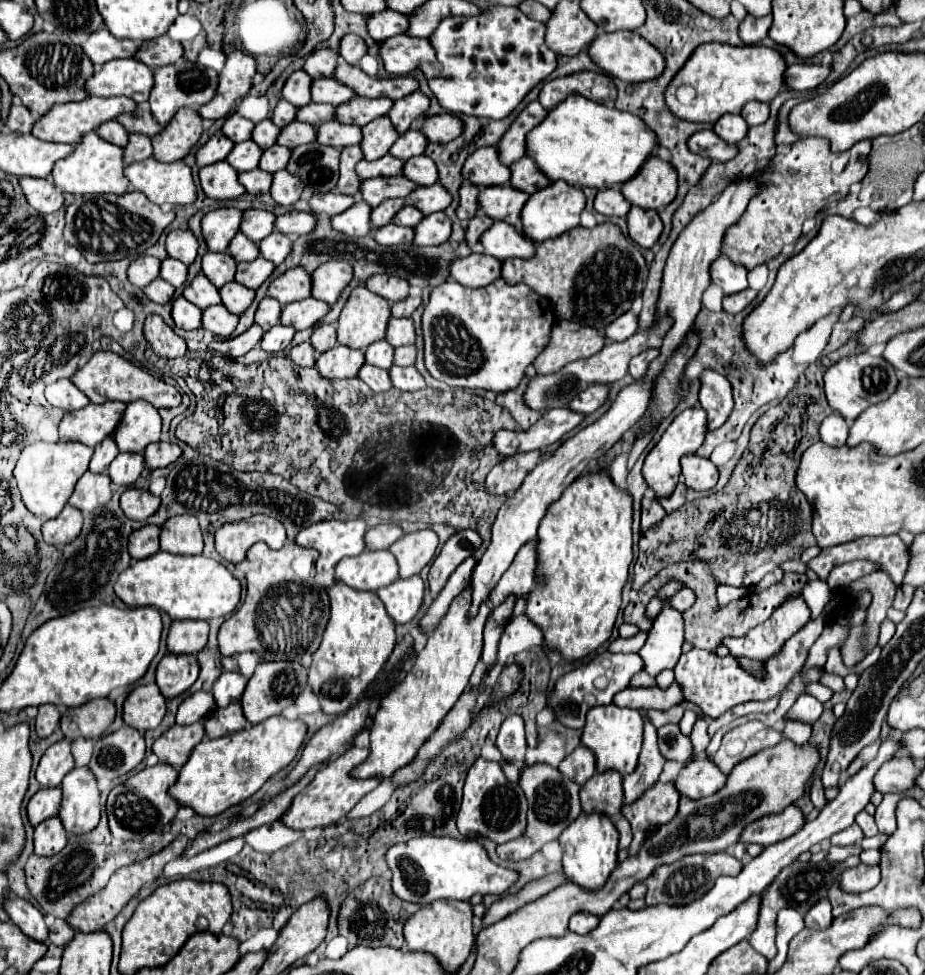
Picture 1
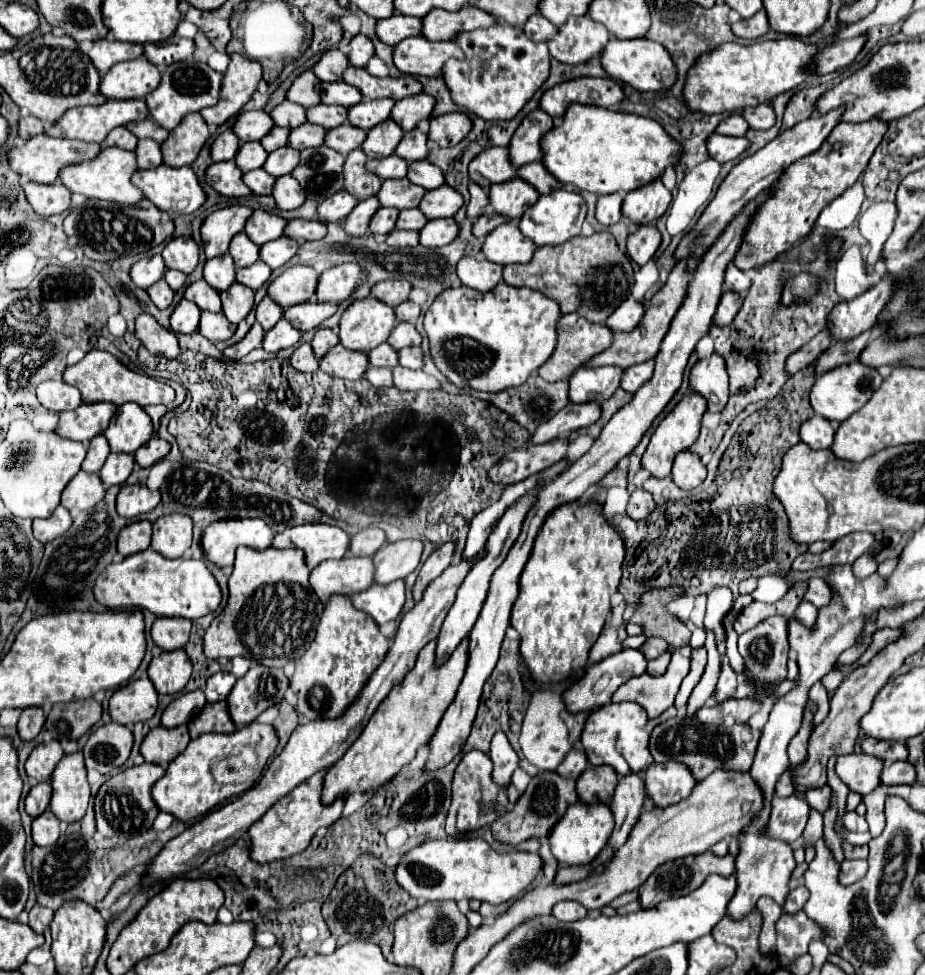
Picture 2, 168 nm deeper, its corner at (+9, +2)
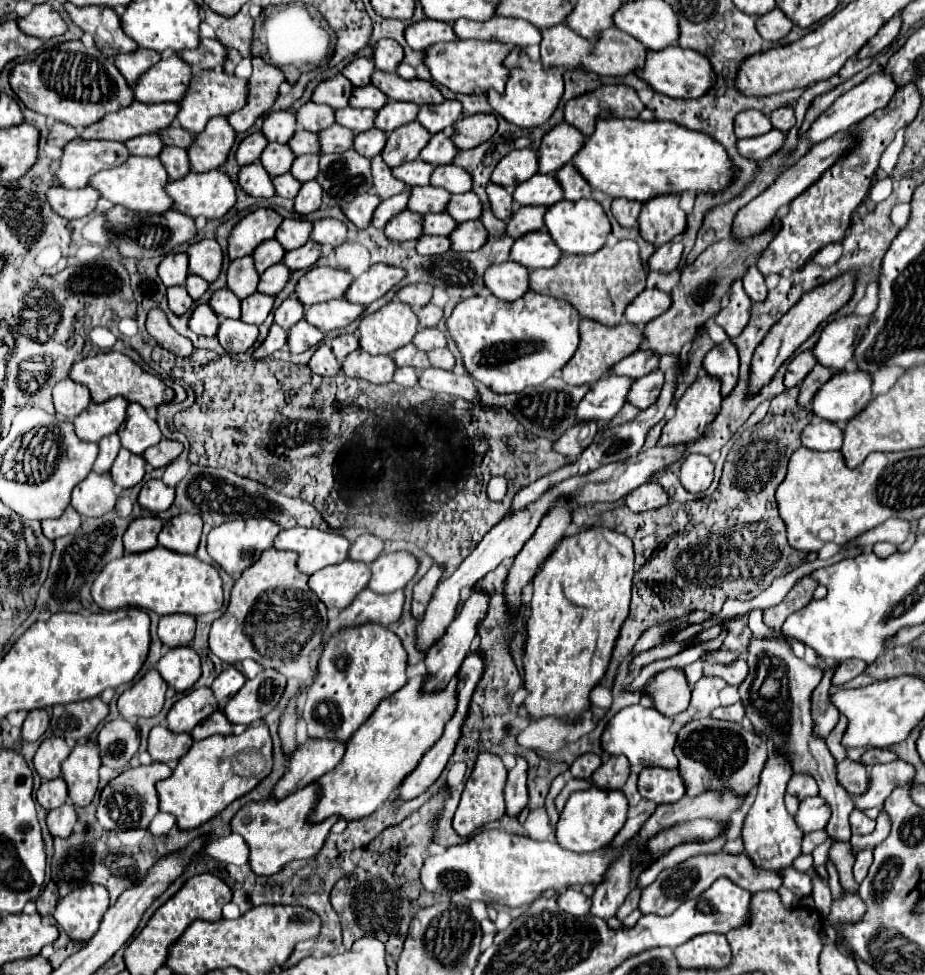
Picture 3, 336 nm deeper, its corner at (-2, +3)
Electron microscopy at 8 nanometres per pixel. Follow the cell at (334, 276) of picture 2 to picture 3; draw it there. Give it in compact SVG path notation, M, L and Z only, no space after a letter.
M373 264L365 274L361 274L359 278L353 280L345 298L355 304L369 306L371 302L383 298L403 278L405 278L403 268L395 268L395 266L387 266L387 264Z

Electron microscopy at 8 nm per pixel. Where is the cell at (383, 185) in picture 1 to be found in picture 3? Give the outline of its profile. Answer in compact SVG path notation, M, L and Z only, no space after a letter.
M417 186L411 190L409 208L419 214L429 212L445 212L445 204L449 204L449 192L435 186Z

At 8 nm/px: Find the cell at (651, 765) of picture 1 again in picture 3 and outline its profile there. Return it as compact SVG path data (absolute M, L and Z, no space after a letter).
M623 856L621 860L617 860L617 864L609 868L605 882L601 882L593 894L593 906L591 906L593 916L599 916L603 920L615 916L617 908L625 902L627 894L633 890L629 866L631 866L629 856Z

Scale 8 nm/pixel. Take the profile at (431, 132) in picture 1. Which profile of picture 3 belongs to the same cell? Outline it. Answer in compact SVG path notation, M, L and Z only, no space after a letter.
M473 114L465 116L455 124L457 136L453 138L459 150L471 150L487 142L497 132L497 118L493 114Z

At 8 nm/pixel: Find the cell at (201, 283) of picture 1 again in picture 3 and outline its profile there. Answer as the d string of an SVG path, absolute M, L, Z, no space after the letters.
M227 288L217 290L211 300L209 306L221 316L221 318L241 318L241 300Z

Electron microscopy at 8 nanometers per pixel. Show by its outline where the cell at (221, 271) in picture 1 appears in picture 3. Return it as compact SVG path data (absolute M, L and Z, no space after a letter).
M245 256L245 258L237 258L229 264L229 272L227 272L227 284L233 290L235 296L239 296L241 300L255 294L257 292L257 284L259 284L259 274L255 270L253 258Z

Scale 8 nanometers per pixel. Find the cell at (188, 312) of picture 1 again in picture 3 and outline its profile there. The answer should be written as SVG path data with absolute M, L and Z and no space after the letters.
M199 304L193 310L193 316L189 320L189 328L201 336L215 336L217 328L219 328L219 318L207 304Z

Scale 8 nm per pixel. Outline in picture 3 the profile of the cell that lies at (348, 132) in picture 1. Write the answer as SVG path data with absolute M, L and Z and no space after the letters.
M371 128L371 130L361 132L361 134L355 136L355 146L353 148L361 156L365 156L365 158L371 160L373 156L377 156L377 154L383 152L385 142L387 142L387 134L381 132L381 130L377 130L377 128Z

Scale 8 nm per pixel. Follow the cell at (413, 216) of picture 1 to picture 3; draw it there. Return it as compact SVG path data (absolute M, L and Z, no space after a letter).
M447 212L429 214L429 216L425 216L425 222L423 222L423 232L425 234L449 236L449 232L453 232L453 228L457 228L457 222Z

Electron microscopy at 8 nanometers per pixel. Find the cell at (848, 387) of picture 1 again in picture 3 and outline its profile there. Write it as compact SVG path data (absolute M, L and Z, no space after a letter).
M835 372L811 400L811 410L827 422L851 420L871 400L871 376L867 372Z

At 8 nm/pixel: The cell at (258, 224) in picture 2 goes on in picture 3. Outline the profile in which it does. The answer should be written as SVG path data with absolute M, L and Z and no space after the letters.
M283 220L283 224L277 230L275 240L285 248L285 250L295 250L307 244L309 236L313 230L313 222L309 220Z

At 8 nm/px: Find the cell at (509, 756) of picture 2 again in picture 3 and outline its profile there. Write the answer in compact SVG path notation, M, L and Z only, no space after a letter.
M517 756L517 766L509 770L507 786L505 786L505 808L507 816L519 816L521 810L529 804L527 796L527 762Z

